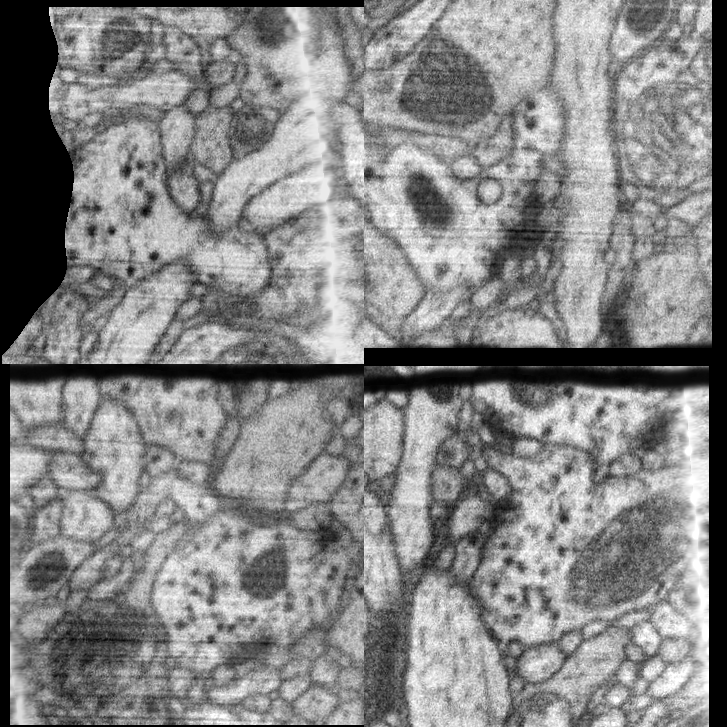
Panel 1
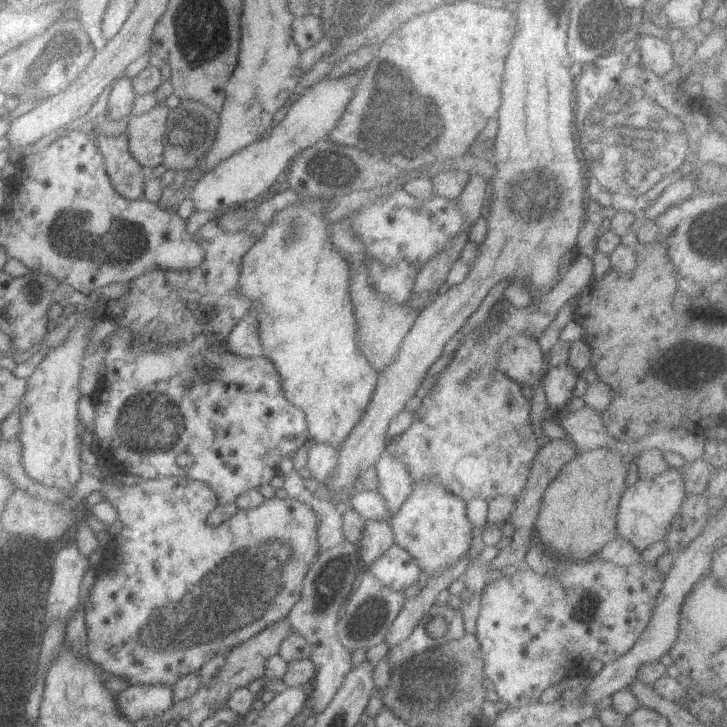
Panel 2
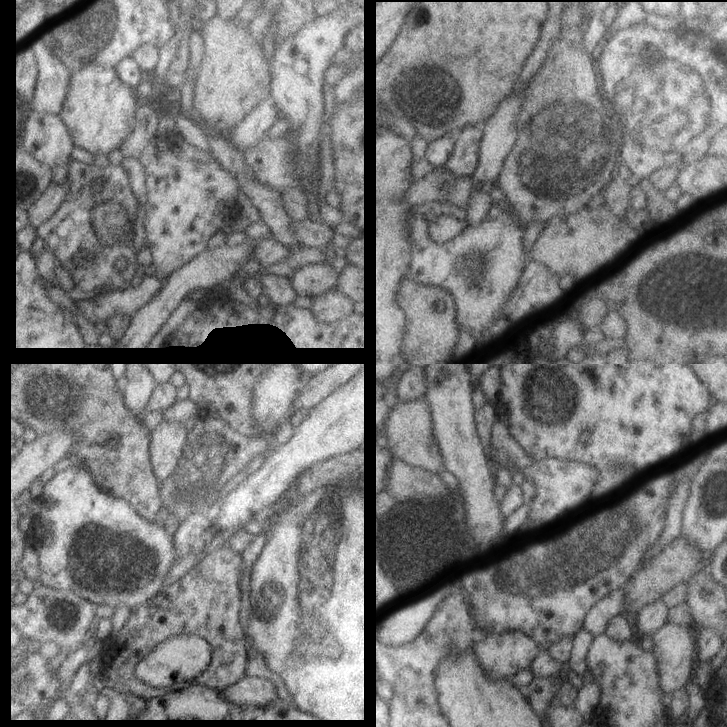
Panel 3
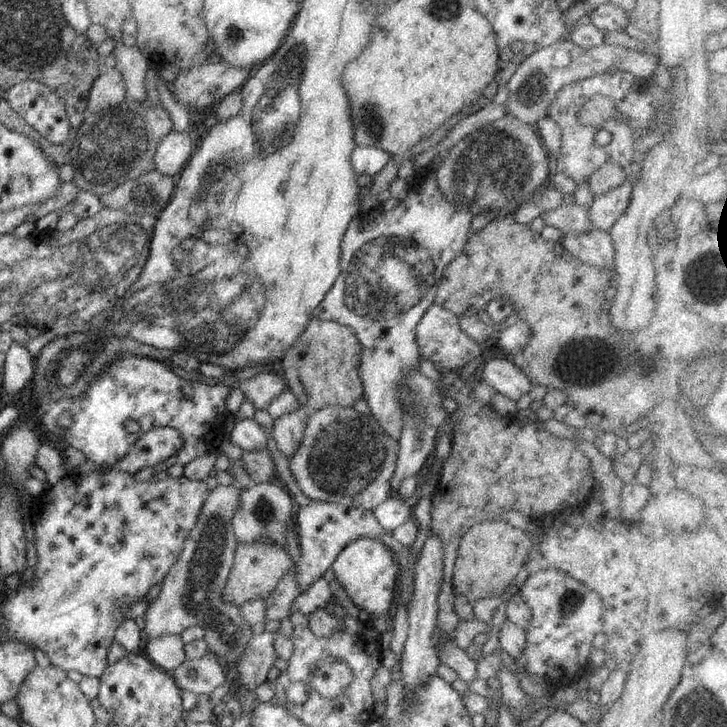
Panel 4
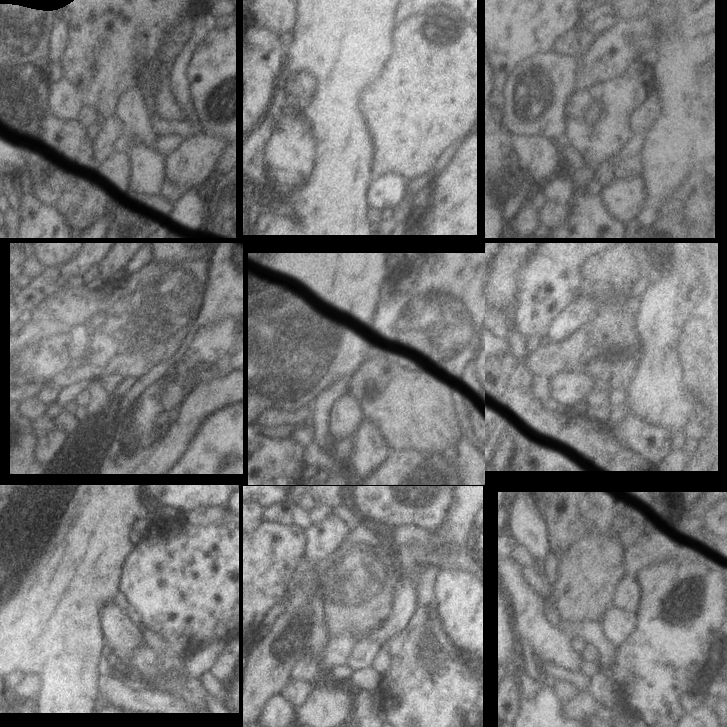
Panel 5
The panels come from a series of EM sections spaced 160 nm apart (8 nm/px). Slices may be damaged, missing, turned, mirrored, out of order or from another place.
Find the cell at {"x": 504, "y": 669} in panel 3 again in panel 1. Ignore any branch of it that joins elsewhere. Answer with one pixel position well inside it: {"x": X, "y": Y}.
{"x": 536, "y": 665}

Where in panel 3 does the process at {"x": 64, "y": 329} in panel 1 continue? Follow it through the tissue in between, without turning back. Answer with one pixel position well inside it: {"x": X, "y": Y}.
{"x": 64, "y": 617}

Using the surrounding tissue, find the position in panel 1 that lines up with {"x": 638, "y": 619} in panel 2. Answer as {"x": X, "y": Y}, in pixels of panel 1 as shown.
{"x": 311, "y": 600}

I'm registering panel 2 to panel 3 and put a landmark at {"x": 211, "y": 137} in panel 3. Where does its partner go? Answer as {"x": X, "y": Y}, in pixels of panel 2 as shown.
{"x": 554, "y": 586}

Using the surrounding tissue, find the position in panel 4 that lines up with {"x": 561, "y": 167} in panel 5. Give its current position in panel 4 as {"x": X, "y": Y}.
{"x": 552, "y": 164}

